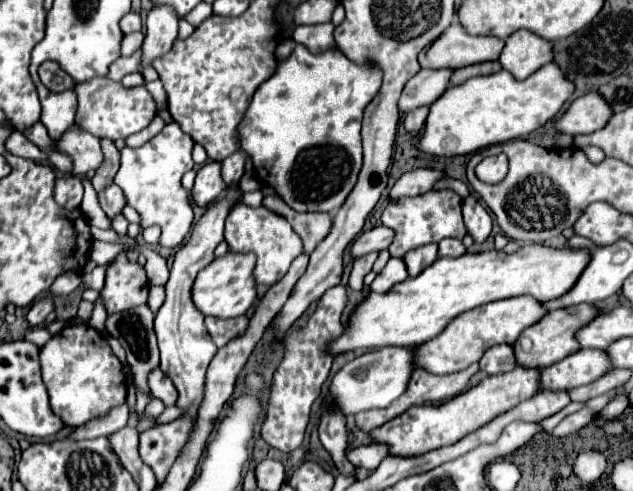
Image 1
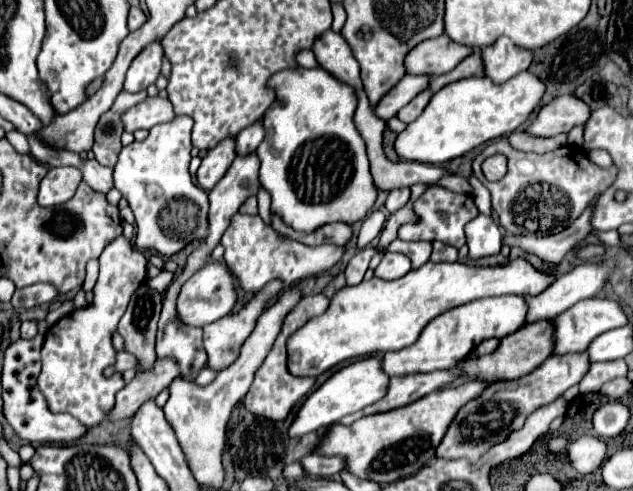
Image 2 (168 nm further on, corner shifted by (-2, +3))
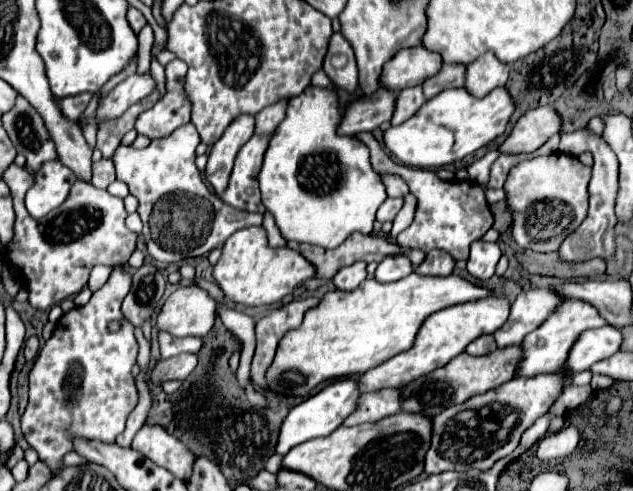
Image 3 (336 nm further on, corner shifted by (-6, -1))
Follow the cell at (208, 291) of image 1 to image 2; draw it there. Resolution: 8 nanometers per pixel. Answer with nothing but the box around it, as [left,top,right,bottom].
[176,262,236,326]

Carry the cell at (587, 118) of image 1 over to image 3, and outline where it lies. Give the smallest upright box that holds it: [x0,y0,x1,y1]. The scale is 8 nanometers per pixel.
[500,106,562,152]

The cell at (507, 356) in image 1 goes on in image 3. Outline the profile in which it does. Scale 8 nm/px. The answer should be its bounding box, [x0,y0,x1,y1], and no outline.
[466,334,496,356]

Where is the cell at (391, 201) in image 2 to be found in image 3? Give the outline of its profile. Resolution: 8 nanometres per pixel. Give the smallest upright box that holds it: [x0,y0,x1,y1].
[376,198,404,222]

